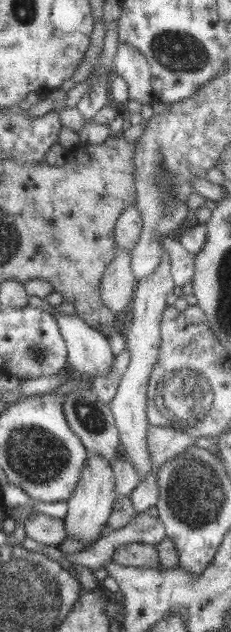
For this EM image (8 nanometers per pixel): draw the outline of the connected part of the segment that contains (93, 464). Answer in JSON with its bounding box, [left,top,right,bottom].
[62,454,117,542]

